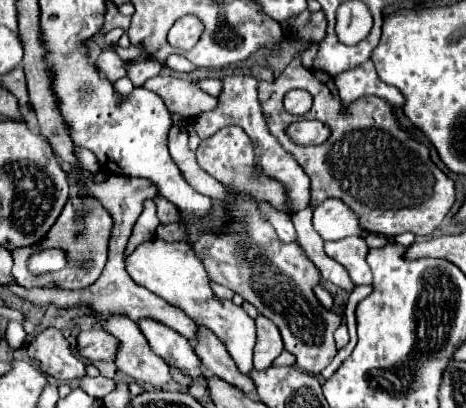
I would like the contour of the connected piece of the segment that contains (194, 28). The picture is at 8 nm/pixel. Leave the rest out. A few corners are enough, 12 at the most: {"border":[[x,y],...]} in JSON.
{"border":[[182,16],[170,28],[170,44],[190,50],[204,24]]}

